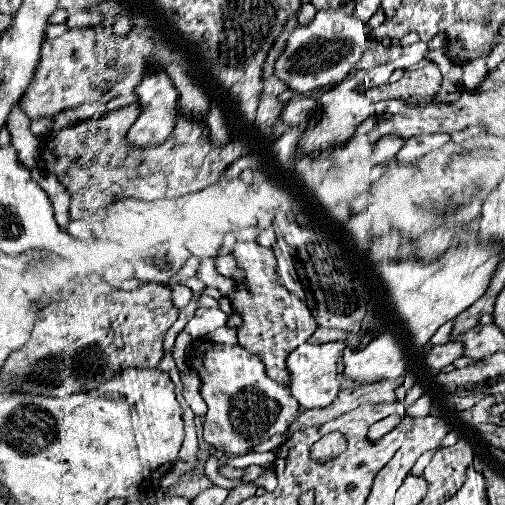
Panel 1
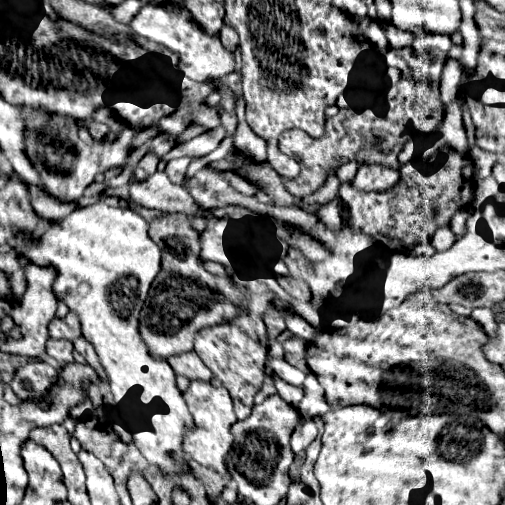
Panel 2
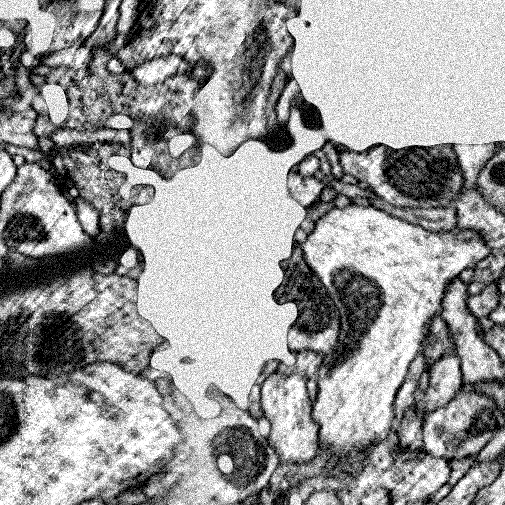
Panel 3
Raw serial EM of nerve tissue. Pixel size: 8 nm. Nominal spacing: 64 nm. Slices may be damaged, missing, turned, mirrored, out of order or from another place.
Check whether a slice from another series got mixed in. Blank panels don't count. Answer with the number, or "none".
none

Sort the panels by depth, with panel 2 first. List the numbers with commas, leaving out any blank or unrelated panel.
2, 3, 1

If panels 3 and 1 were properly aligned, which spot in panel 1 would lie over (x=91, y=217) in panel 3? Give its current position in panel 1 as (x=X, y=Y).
(x=65, y=206)

